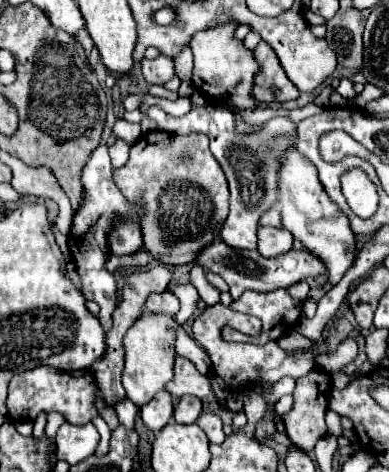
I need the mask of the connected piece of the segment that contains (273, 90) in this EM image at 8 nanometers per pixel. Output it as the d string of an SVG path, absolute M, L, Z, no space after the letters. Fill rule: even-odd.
M261 41L255 47L255 57L261 63L261 71L257 73L255 85L253 85L253 97L261 103L271 103L271 101L291 101L297 97L297 89L293 83L287 79L275 51L269 47L269 43Z

